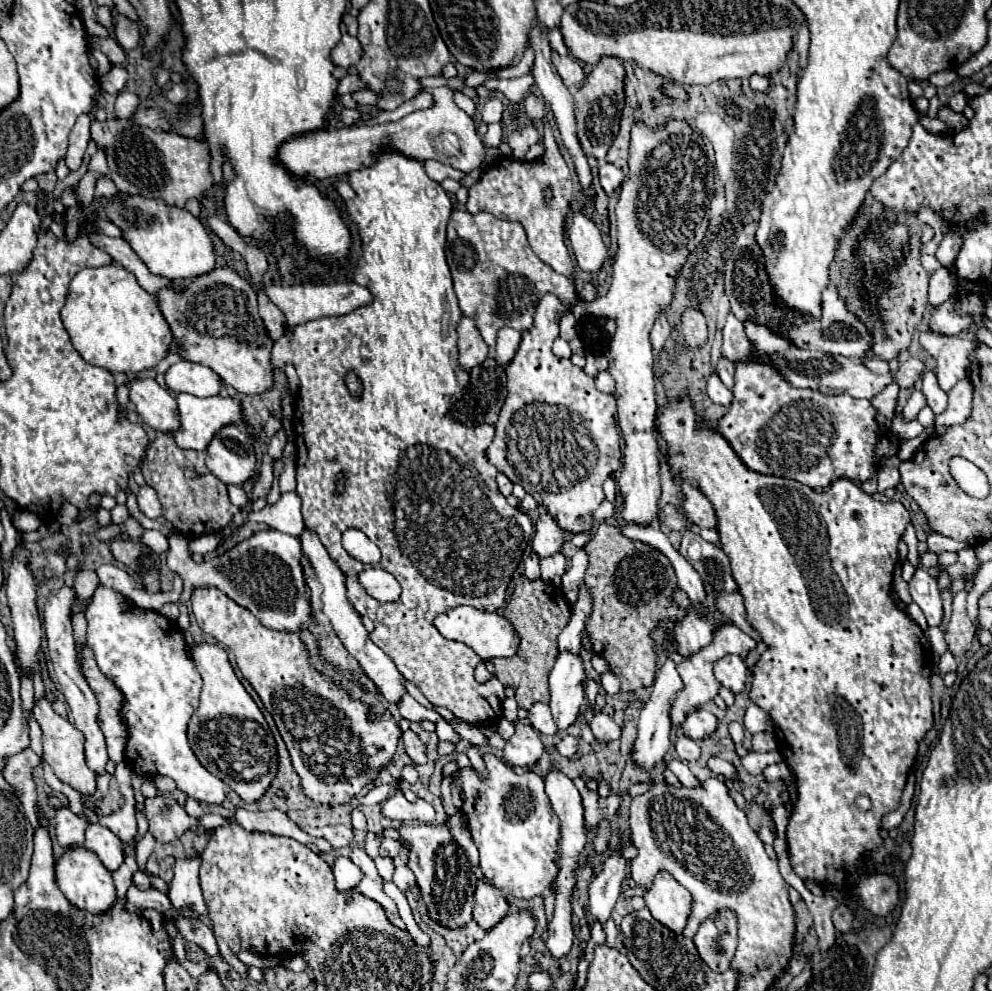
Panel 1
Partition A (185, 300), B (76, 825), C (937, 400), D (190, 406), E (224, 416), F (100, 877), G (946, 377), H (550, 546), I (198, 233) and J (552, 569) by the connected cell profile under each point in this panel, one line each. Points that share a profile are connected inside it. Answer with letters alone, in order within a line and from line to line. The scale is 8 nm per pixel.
A
B
C
D E
F
G
H
I
J

